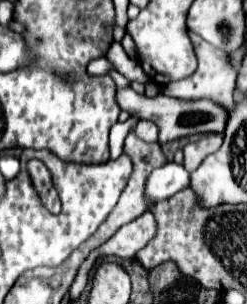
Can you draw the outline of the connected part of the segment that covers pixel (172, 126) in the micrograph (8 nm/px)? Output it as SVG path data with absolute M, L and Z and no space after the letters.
M129 87L129 89L119 89L117 91L117 103L129 115L137 115L139 119L153 121L159 127L159 143L161 145L167 143L167 141L175 141L175 139L181 139L181 137L195 135L195 133L223 133L225 121L227 121L227 111L223 107L219 107L217 103L207 101L207 99L181 101L181 99L167 97L167 95L145 97L145 95L137 95Z

